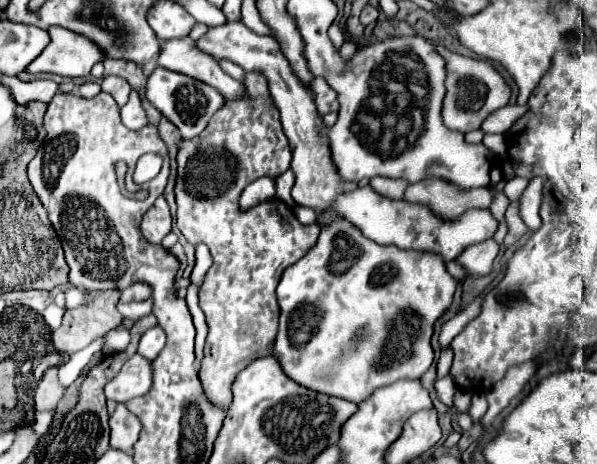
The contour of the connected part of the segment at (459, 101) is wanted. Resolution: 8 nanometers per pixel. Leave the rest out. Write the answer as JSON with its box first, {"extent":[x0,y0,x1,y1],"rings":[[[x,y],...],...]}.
{"extent":[429,41,511,133],"rings":[[[429,41],[429,43],[445,59],[447,77],[445,77],[445,97],[443,97],[441,117],[443,117],[443,125],[447,129],[461,131],[461,133],[475,131],[475,129],[481,127],[481,123],[485,121],[485,117],[491,111],[507,105],[507,101],[511,97],[511,89],[507,87],[503,77],[493,69],[491,63],[457,55],[457,53],[445,49],[443,45],[435,43],[435,41]]]}

